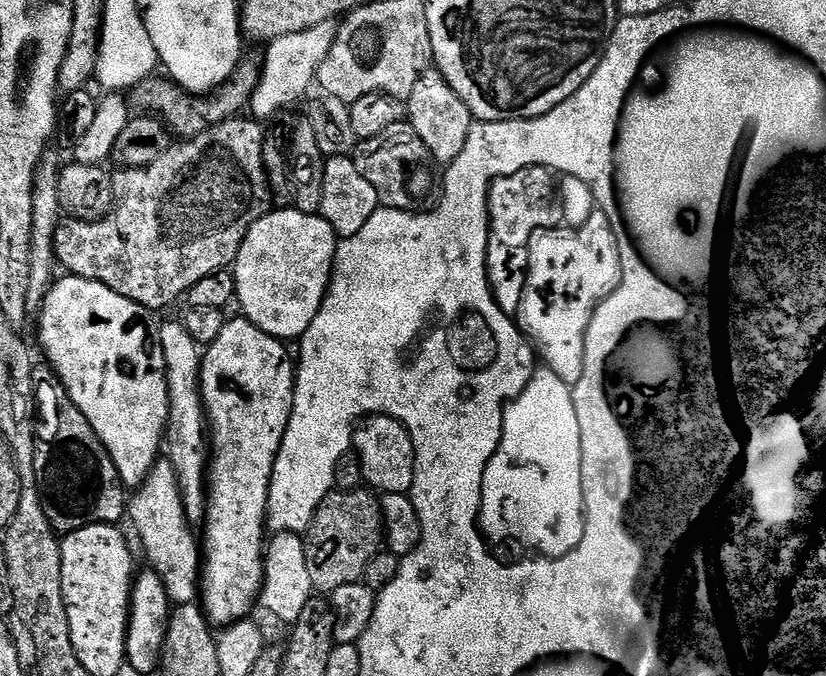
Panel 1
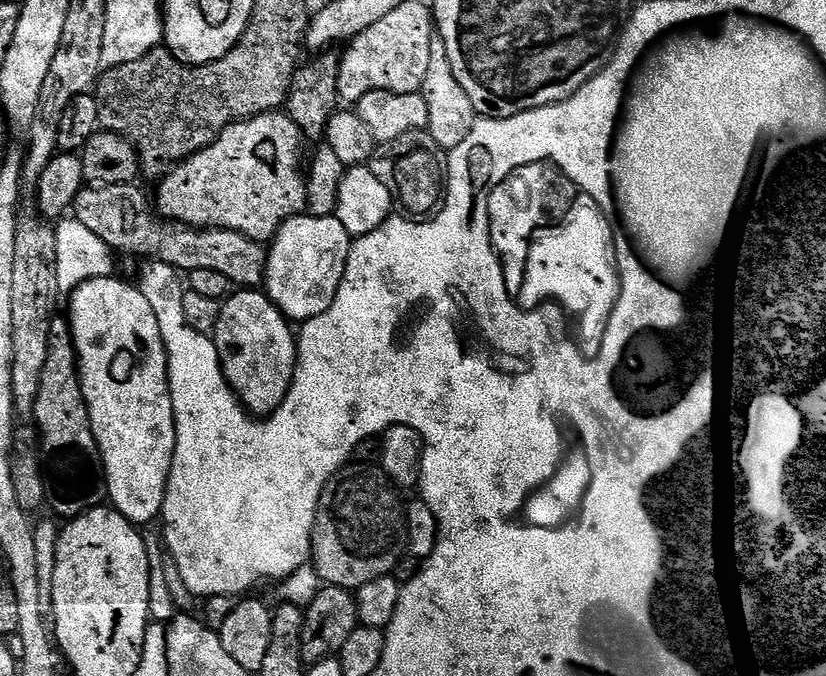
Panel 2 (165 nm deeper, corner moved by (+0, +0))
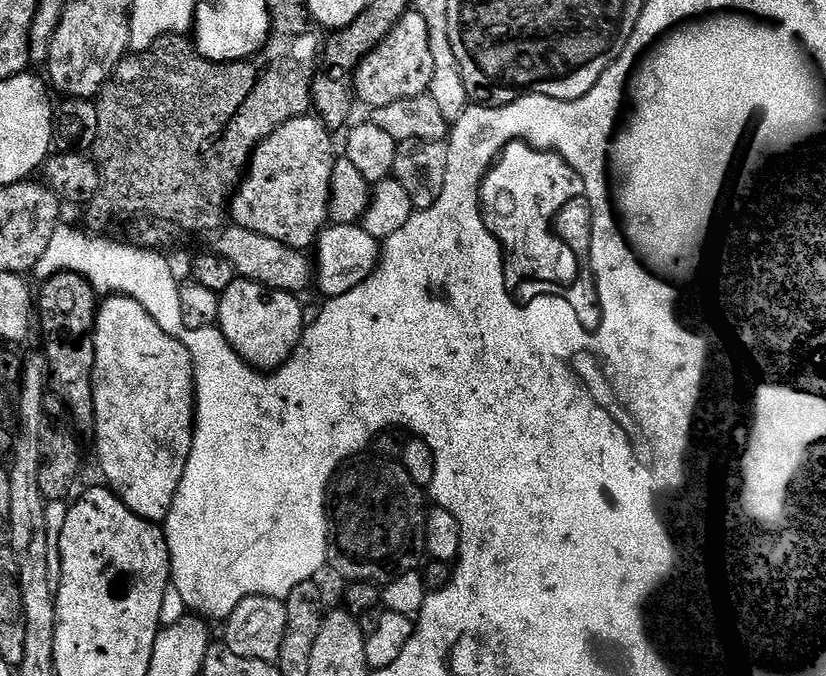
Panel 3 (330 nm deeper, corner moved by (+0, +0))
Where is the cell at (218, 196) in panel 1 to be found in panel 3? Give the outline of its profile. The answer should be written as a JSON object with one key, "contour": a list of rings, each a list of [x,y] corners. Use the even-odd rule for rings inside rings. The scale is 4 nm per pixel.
{"contour":[[[299,116],[274,130],[256,147],[252,159],[230,197],[230,220],[237,228],[266,234],[274,242],[305,250],[317,243],[329,223],[330,178],[338,148],[332,145],[333,133],[319,116]]]}

